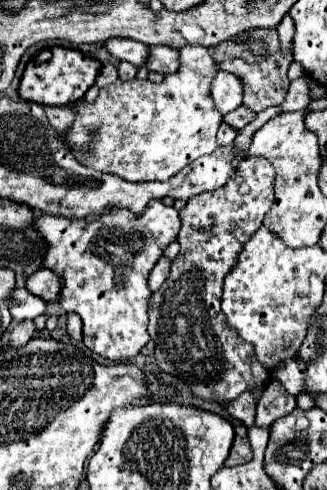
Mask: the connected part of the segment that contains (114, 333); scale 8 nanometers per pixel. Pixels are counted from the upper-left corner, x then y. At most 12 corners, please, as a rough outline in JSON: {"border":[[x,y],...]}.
{"border":[[39,215],[85,347],[133,359],[149,341],[147,281],[181,227],[141,215]]}

